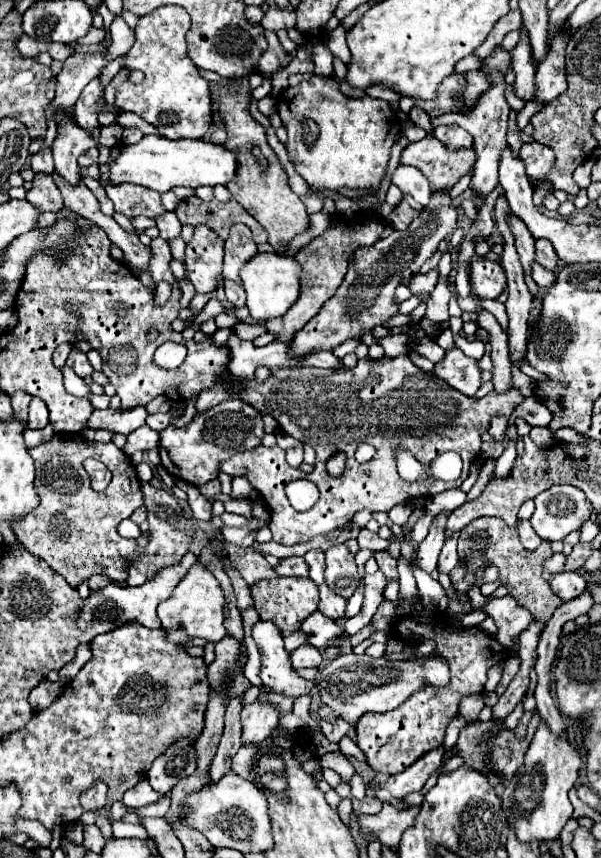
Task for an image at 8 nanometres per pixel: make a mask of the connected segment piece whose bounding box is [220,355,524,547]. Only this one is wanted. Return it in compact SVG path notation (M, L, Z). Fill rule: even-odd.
M398 355L394 359L386 357L382 361L370 363L358 361L354 369L342 367L338 371L318 367L284 367L274 369L264 383L256 383L254 379L244 383L246 389L240 397L246 403L256 407L260 413L272 415L286 435L308 443L316 451L314 471L308 475L308 479L318 485L320 499L306 513L298 513L284 493L284 487L290 481L306 479L306 475L286 463L284 451L280 447L258 445L256 449L234 455L220 465L220 471L232 477L246 477L262 495L268 509L272 511L268 527L274 535L274 541L286 547L308 543L318 535L328 535L336 529L342 529L352 521L352 515L358 509L366 507L370 511L390 511L400 503L412 503L446 489L460 487L462 479L468 477L470 465L480 455L482 433L488 433L492 417L512 417L512 411L524 399L516 387L512 387L512 391L504 391L504 395L492 391L482 399L460 395L460 391L436 379L434 373L426 373L414 367L408 355ZM464 413L468 413L468 419L462 419ZM324 421L330 425L326 433L320 431L320 423ZM344 439L348 439L348 443L340 443ZM362 441L376 449L374 459L364 465L354 459L356 447ZM398 447L416 449L416 457L420 461L430 461L444 451L458 451L464 461L462 475L454 483L406 483L396 471ZM338 451L348 455L346 471L340 479L328 479L326 461Z

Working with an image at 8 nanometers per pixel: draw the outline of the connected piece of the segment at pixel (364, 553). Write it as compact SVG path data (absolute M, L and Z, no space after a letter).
M368 549L359 550L355 554L355 562L357 564L358 574L360 575L359 583L364 581L364 575L365 575L364 566L366 561L372 556L373 556L373 551Z

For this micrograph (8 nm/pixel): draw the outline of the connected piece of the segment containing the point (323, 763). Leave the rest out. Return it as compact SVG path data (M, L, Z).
M332 751L332 753L326 753L320 757L320 767L322 769L334 769L346 783L350 781L352 775L356 775L352 763L348 761L348 757L340 751Z

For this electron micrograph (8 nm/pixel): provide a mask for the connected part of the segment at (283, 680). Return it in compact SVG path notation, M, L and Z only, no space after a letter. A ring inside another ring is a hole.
M258 621L252 627L252 637L258 643L260 655L262 655L262 667L260 667L260 679L264 687L288 695L290 699L298 699L302 695L308 695L314 689L314 683L300 677L296 669L290 663L290 655L284 649L282 633L276 625L268 621Z

